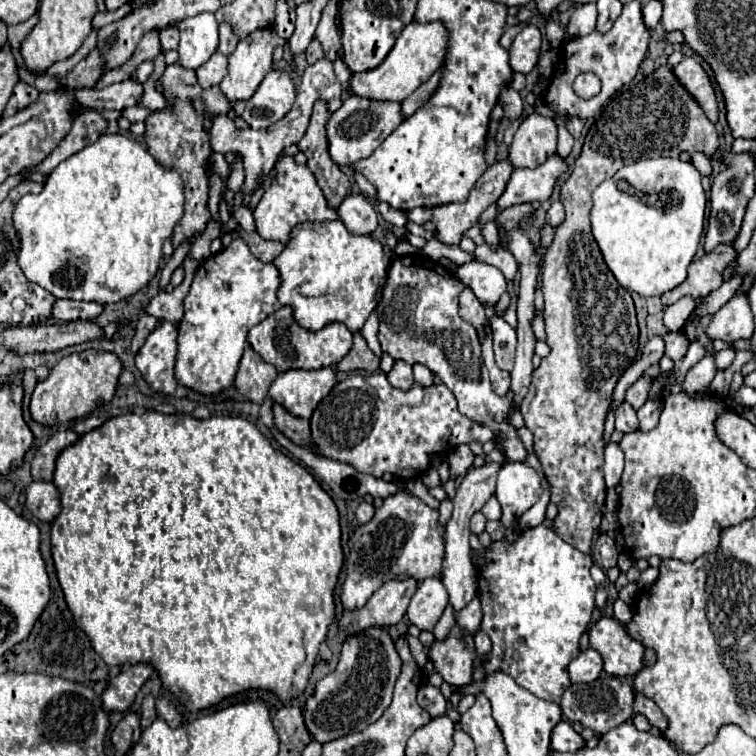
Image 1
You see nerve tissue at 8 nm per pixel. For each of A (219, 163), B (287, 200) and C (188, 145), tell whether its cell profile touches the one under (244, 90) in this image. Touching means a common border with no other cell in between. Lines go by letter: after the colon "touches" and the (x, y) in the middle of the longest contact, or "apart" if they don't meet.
A: apart
B: apart
C: touches (223, 94)

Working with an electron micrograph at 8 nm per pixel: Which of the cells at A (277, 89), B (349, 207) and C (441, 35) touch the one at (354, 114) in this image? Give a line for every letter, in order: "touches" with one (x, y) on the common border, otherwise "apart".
A: apart
B: apart
C: touches (375, 99)

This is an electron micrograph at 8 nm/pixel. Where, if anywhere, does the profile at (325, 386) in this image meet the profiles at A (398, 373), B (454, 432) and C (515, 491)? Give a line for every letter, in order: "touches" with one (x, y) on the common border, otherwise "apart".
A: apart
B: touches (321, 400)
C: apart

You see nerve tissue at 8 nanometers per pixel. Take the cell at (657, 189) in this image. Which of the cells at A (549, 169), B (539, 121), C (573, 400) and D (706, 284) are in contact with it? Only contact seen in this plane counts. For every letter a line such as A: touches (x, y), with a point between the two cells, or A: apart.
A: apart
B: apart
C: touches (591, 208)
D: touches (681, 282)

